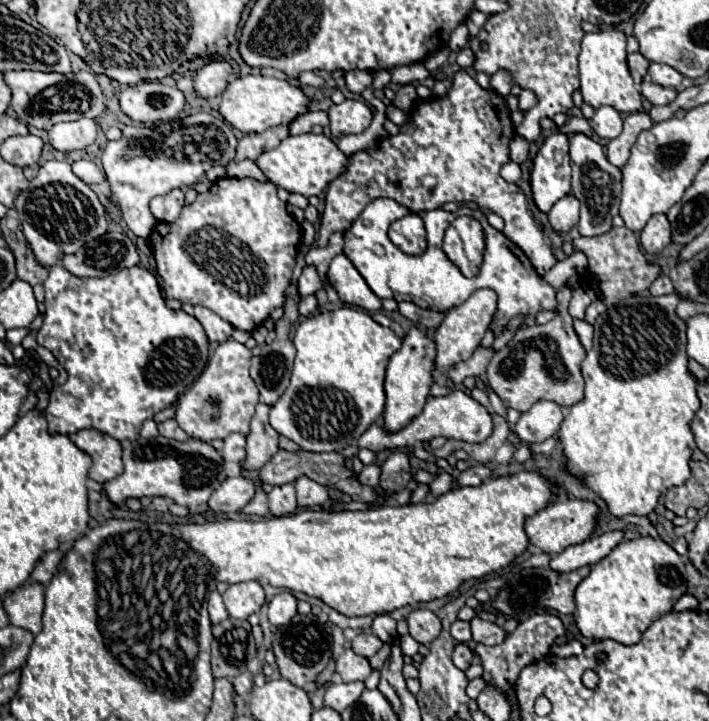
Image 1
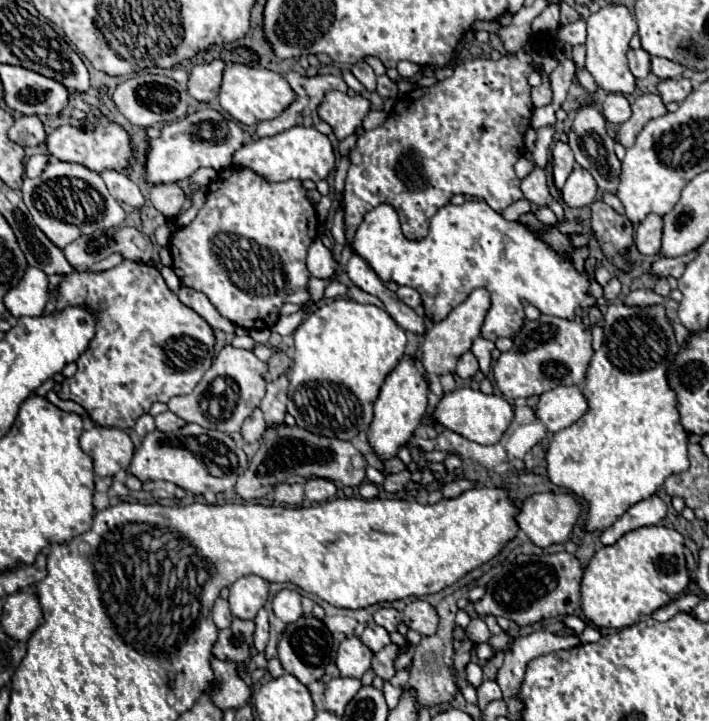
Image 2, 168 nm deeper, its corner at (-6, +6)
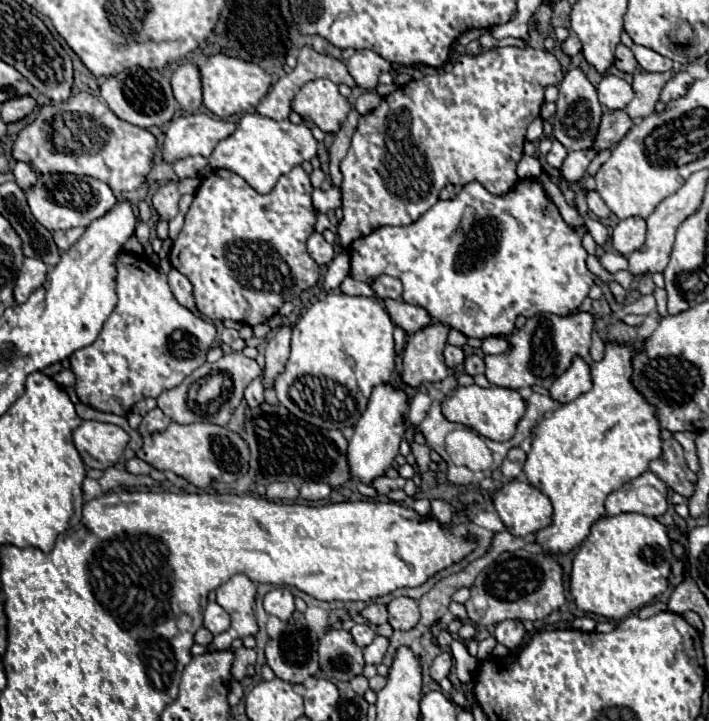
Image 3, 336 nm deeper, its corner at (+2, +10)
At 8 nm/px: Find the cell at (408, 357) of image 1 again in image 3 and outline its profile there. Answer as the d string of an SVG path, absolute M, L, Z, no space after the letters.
M376 386L372 390L366 412L360 416L354 426L354 436L348 442L348 468L350 476L360 480L362 484L370 484L372 480L386 474L392 466L392 460L398 454L400 440L404 438L404 410L406 410L406 394L402 390L394 390L392 386Z

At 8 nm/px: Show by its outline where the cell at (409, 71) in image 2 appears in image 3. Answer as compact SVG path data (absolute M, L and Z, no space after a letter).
M358 50L354 56L346 62L350 76L356 80L356 84L364 90L374 90L378 84L380 72L390 71L392 65L384 60L380 54L372 50Z

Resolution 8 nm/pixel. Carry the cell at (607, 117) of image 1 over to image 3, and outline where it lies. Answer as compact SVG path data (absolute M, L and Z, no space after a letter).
M604 74L598 84L598 98L610 110L622 110L634 98L632 86L614 74Z

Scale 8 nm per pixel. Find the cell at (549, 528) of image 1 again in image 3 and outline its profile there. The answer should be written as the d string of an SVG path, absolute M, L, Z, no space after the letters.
M512 480L494 494L494 508L506 530L514 536L532 536L552 520L552 504L546 494L528 482Z

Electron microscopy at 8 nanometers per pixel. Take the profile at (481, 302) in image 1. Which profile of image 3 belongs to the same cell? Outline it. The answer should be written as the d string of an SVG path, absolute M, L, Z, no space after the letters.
M434 322L412 334L402 352L402 382L406 386L418 388L424 382L440 382L452 370L444 366L444 344L448 342L450 326Z

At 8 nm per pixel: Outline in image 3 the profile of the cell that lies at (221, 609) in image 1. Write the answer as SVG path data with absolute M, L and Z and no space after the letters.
M210 602L204 610L204 626L212 632L212 634L220 634L224 630L228 630L228 614L222 606L218 606L216 602Z

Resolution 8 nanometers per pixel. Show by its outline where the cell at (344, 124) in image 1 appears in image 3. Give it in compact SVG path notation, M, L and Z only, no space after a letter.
M312 80L292 98L292 110L324 132L338 132L350 112L350 102L338 92L332 80Z

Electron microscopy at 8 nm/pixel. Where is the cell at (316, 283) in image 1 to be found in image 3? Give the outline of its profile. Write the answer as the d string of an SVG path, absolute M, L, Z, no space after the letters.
M314 232L310 238L308 238L308 252L312 254L312 258L320 264L320 266L326 266L326 264L330 264L332 262L332 258L334 258L334 248L332 248L332 244L328 244L326 240L324 240L324 236L322 234L318 234L318 232Z

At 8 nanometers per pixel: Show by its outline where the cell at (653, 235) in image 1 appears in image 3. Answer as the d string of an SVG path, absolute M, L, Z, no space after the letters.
M642 218L620 220L610 236L612 246L624 256L628 256L632 250L638 250L644 244L644 226L646 222Z

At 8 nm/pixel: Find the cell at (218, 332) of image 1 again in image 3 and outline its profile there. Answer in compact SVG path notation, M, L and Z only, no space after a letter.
M170 270L170 274L168 274L168 284L170 284L172 294L176 296L176 300L178 300L182 306L186 306L186 308L190 308L192 312L196 312L190 280L188 280L184 274L180 274L178 270Z

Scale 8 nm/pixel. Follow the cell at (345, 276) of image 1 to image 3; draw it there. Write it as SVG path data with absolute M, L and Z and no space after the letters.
M384 300L386 302L386 310L392 318L394 324L398 324L400 328L404 328L408 334L414 334L422 328L426 328L428 324L432 324L432 316L420 308L420 306L412 306L400 300Z

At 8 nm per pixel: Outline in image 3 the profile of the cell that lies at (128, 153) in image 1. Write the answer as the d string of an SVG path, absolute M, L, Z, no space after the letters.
M184 114L172 120L164 140L164 160L176 162L186 156L202 154L208 158L214 146L236 130L234 122L210 118L206 114Z

